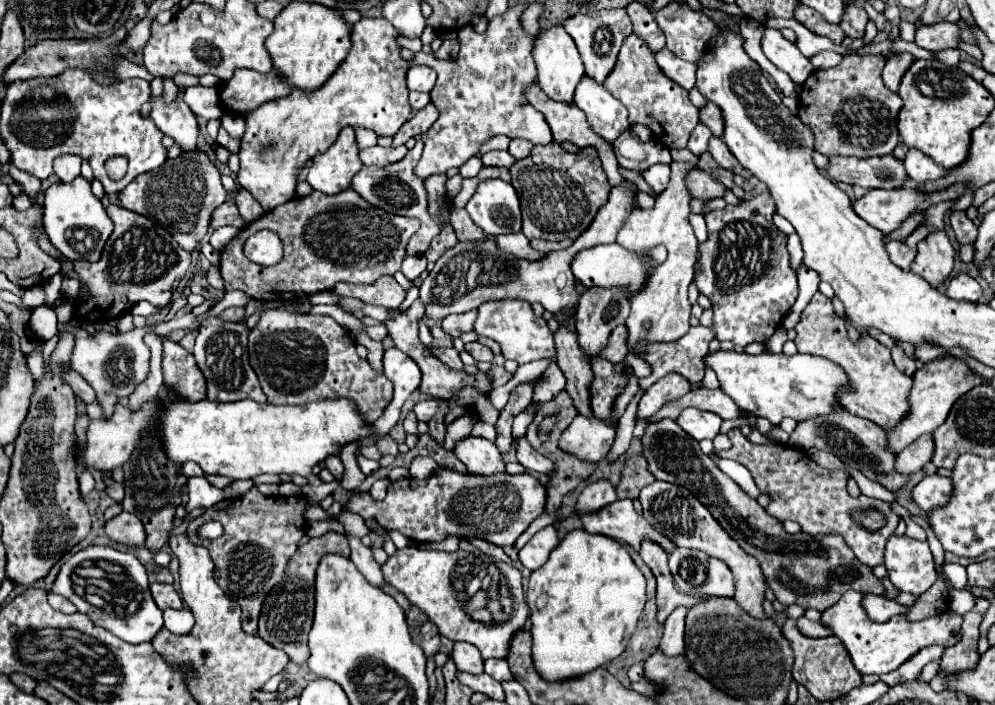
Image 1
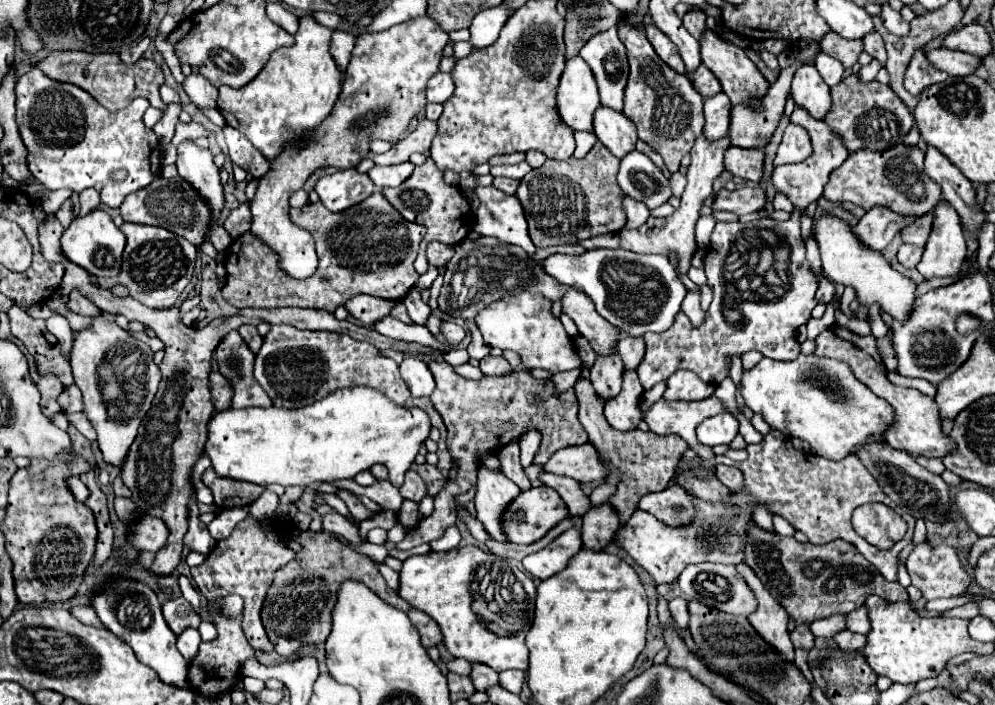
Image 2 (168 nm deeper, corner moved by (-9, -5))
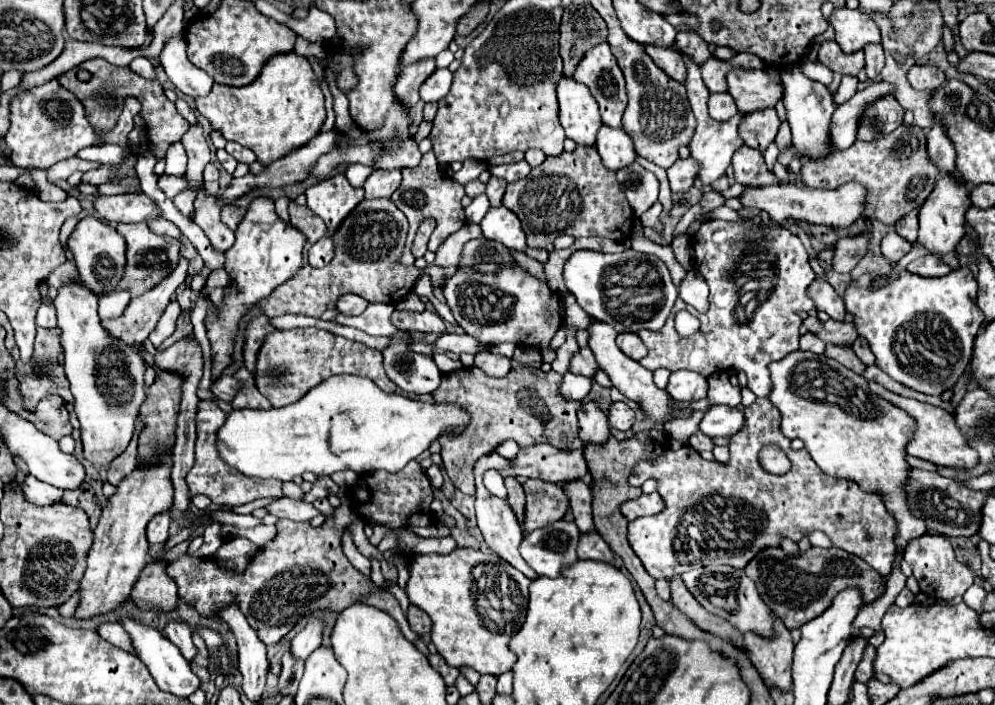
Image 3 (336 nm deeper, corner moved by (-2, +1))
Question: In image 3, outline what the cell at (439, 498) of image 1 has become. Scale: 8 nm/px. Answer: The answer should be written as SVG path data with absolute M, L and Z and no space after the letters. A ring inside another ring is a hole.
M526 480L526 518L524 532L544 528L550 522L560 520L568 510L568 496L560 484L550 484L544 480Z

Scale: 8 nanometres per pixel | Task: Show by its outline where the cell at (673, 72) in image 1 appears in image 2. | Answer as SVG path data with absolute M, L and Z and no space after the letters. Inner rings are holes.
M703 64L693 72L693 76L687 74L687 78L691 80L691 84L695 86L695 90L703 96L703 98L709 98L709 96L715 96L719 90L721 90L721 84L719 80L713 76L713 72L709 68L705 68Z

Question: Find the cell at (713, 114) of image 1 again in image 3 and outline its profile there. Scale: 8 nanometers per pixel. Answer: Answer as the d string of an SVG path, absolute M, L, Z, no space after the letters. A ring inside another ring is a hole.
M774 108L758 110L758 112L750 112L742 118L740 136L746 146L764 152L768 148L768 144L774 142L778 128L780 128L780 120L778 120Z

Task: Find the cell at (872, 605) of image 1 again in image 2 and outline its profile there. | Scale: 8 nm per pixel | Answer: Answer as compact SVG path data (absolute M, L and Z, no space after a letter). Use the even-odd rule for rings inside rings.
M971 602L963 604L963 606L957 606L957 608L949 608L949 610L943 612L943 616L957 616L957 618L967 618L967 620L975 618L977 614L979 614L979 608Z

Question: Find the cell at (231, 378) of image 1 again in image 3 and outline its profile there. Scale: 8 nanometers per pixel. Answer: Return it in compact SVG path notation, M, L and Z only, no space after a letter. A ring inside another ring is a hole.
M246 368L238 370L238 374L236 374L234 378L238 378L238 380L244 384L244 388L242 388L242 390L238 392L238 396L232 400L232 408L234 408L234 410L236 410L236 408L238 408L238 410L240 410L240 408L254 408L254 410L270 410L270 408L272 408L270 402L258 392L252 374L250 374Z

